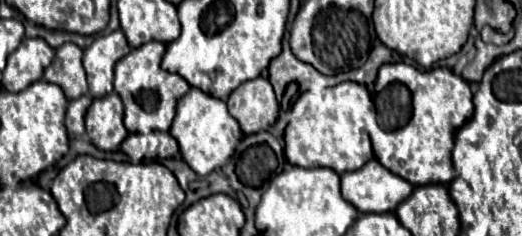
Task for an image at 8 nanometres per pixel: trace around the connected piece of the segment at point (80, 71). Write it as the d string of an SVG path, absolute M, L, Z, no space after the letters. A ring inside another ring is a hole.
M65 43L59 49L55 49L55 59L45 69L43 75L45 81L59 85L67 95L67 99L77 99L87 93L87 81L81 57L83 51L77 45Z

